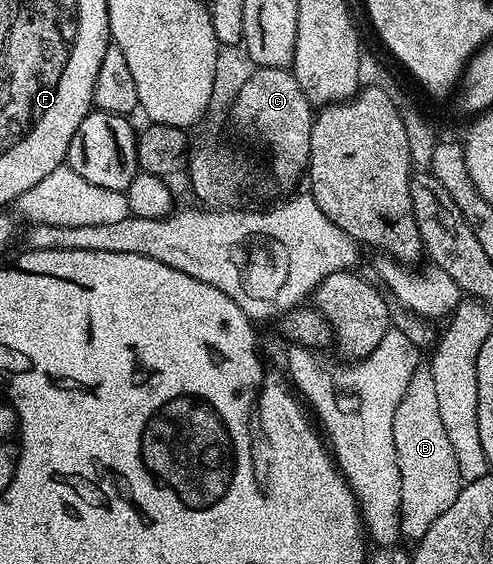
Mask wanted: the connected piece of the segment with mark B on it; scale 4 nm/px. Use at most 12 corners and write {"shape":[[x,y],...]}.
{"shape":[[421,362],[393,418],[400,537],[418,540],[463,485]]}

